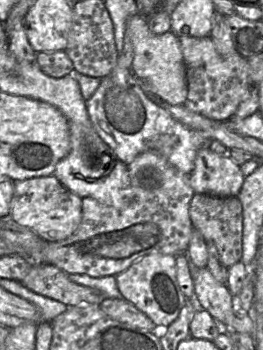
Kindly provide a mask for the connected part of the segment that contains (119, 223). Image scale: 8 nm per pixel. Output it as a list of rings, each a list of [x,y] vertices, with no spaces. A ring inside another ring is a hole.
[[[155,151],[139,154],[128,166],[130,198],[126,207],[113,207],[91,197],[82,198],[82,220],[78,229],[61,241],[42,241],[41,259],[68,274],[87,274],[91,277],[116,276],[140,258],[151,254],[184,254],[194,230],[190,214],[190,201],[195,194],[189,175],[176,169],[166,157]]]

